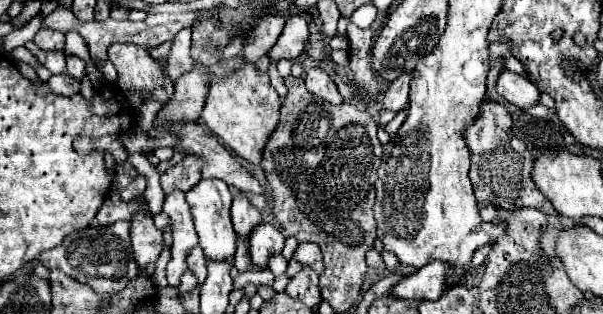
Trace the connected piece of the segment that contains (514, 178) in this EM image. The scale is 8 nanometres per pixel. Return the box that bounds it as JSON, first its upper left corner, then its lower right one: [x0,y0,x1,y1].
[467,101,559,215]

